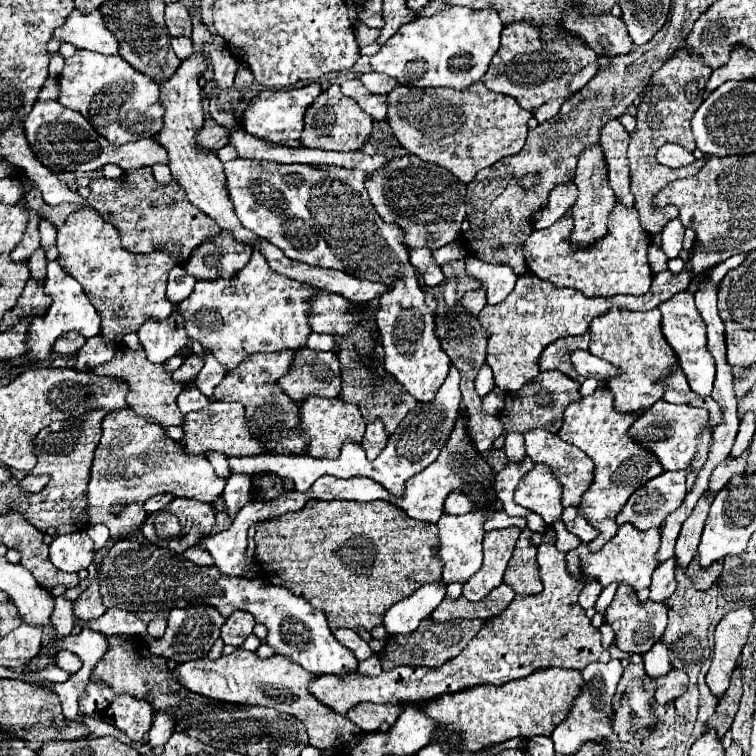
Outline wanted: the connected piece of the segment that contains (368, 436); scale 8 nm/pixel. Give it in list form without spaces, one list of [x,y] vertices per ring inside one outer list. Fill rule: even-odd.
[[[373,420],[367,424],[365,436],[363,436],[363,448],[367,450],[367,458],[377,458],[381,454],[381,450],[385,448],[389,440],[389,434],[385,430],[385,424],[381,424],[379,420]]]

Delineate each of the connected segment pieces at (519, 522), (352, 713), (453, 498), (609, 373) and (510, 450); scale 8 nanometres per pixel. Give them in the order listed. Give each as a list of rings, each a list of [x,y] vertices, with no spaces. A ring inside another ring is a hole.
[[[491,511],[486,518],[484,529],[489,532],[494,529],[502,529],[508,527],[518,527],[523,530],[527,527],[525,518],[511,517],[505,511]]]
[[[359,704],[355,708],[349,710],[347,718],[351,722],[355,722],[357,726],[361,726],[363,732],[377,732],[377,728],[387,722],[393,724],[397,720],[397,716],[401,714],[403,706],[391,706],[391,704]]]
[[[453,490],[445,500],[445,512],[447,514],[467,514],[474,509],[483,509],[485,505],[472,502],[463,490]]]
[[[575,350],[571,354],[571,362],[583,378],[605,380],[605,378],[613,378],[613,374],[617,374],[617,366],[613,366],[613,364],[585,352],[585,350]]]
[[[511,432],[505,438],[505,452],[511,462],[521,462],[525,458],[525,440],[521,432]]]

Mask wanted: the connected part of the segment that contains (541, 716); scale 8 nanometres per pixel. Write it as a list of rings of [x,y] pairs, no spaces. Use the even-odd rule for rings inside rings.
[[[545,668],[535,674],[507,682],[503,686],[475,686],[457,694],[441,696],[429,702],[423,712],[439,722],[441,728],[461,732],[461,750],[479,752],[485,746],[507,742],[511,738],[523,736],[533,738],[537,734],[551,736],[559,722],[565,720],[571,702],[583,688],[583,678],[577,670]]]

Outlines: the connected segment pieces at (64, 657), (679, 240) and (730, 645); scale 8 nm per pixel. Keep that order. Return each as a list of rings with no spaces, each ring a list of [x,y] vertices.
[[[61,650],[61,652],[57,654],[55,664],[57,664],[61,670],[69,672],[69,674],[75,674],[75,672],[83,666],[83,664],[81,664],[81,660],[79,660],[73,652],[67,652],[67,650]]]
[[[675,218],[671,222],[665,224],[663,228],[663,252],[669,258],[677,258],[683,250],[683,234],[685,234],[685,226]]]
[[[743,606],[735,612],[729,612],[721,618],[715,628],[715,654],[711,660],[711,668],[705,676],[707,686],[713,696],[721,698],[729,688],[731,674],[737,668],[737,660],[741,656],[741,648],[747,642],[747,634],[751,624],[755,622],[751,608]]]

